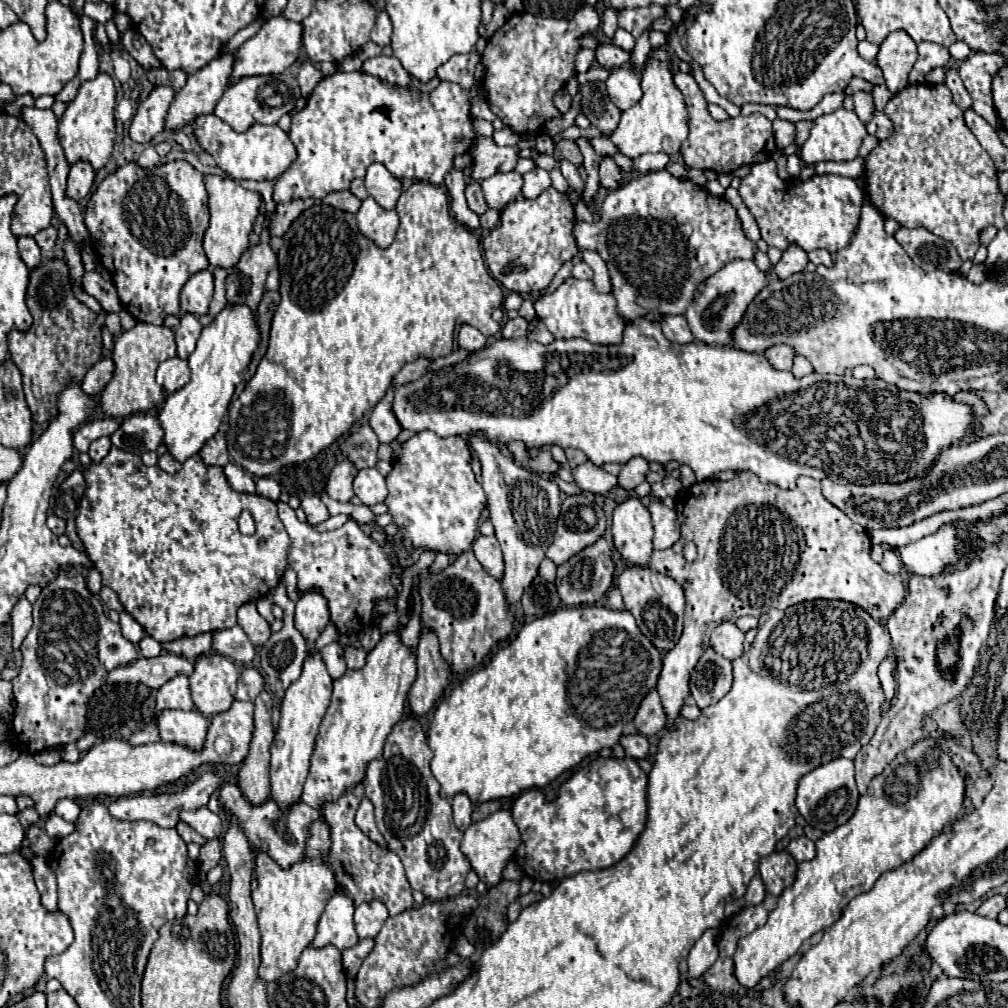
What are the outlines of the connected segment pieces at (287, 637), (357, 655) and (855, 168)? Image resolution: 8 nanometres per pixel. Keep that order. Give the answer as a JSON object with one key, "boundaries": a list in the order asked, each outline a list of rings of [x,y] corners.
{"boundaries":[[[[282,582],[268,596],[270,596],[270,600],[274,604],[278,604],[284,610],[284,628],[280,632],[274,632],[270,636],[270,640],[260,648],[260,652],[258,652],[258,656],[260,656],[260,670],[264,674],[266,686],[272,690],[272,694],[276,698],[284,698],[286,688],[302,674],[302,664],[304,664],[306,654],[308,654],[308,644],[300,636],[300,632],[294,628],[294,602],[290,602],[290,598],[286,596],[286,588],[282,586]]],[[[346,646],[344,656],[346,656],[346,664],[348,664],[348,668],[352,668],[352,670],[360,670],[360,666],[364,666],[364,662],[366,662],[368,652],[366,652],[364,648]]],[[[858,156],[852,162],[820,162],[814,168],[816,174],[840,174],[848,178],[858,178],[864,168],[864,160]]]]}

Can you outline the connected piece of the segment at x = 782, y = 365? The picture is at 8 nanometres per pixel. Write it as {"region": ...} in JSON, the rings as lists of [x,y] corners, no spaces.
{"region":[[[776,344],[772,348],[768,348],[764,352],[764,356],[772,362],[774,368],[778,370],[790,370],[792,368],[792,360],[794,360],[794,350],[786,344]]]}

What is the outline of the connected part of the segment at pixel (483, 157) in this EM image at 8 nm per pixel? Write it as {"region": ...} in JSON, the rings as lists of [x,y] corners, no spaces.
{"region":[[[476,138],[472,150],[474,168],[470,170],[470,178],[474,182],[482,182],[488,176],[494,176],[498,172],[512,172],[518,160],[516,148],[510,146],[496,146],[492,138]]]}

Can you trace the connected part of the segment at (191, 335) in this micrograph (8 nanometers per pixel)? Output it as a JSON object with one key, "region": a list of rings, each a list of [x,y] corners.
{"region":[[[182,314],[180,316],[180,326],[174,328],[180,358],[188,358],[194,352],[196,342],[200,338],[200,330],[202,330],[202,326],[194,314]]]}

